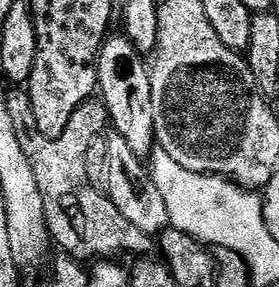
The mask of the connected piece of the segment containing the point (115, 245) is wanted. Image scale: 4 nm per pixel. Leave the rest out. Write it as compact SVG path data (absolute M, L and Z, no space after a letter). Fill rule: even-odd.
M93 99L82 103L82 107L70 115L70 124L66 126L66 131L62 131L62 135L30 149L34 179L38 179L38 191L42 191L48 236L64 248L61 250L67 256L81 263L120 259L123 253L148 255L154 249L153 238L138 231L130 219L122 216L122 211L114 207L107 192L97 182L97 186L92 182L95 181L93 174L88 172L90 147L109 125L108 109L103 100Z

